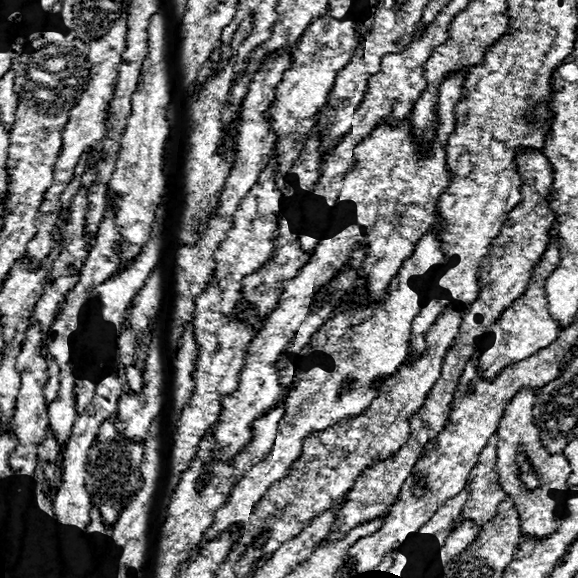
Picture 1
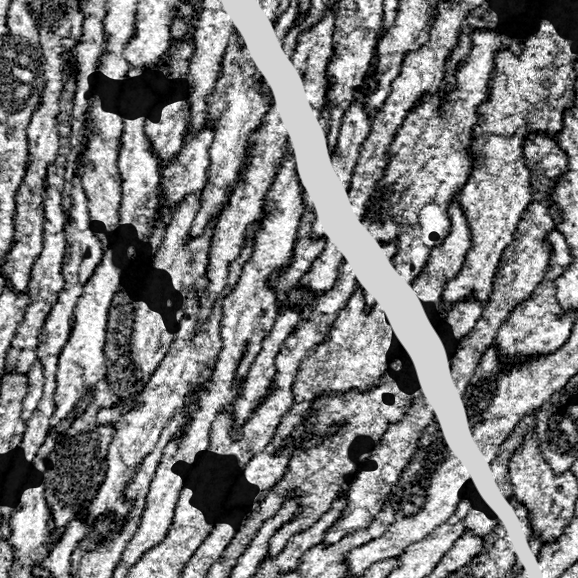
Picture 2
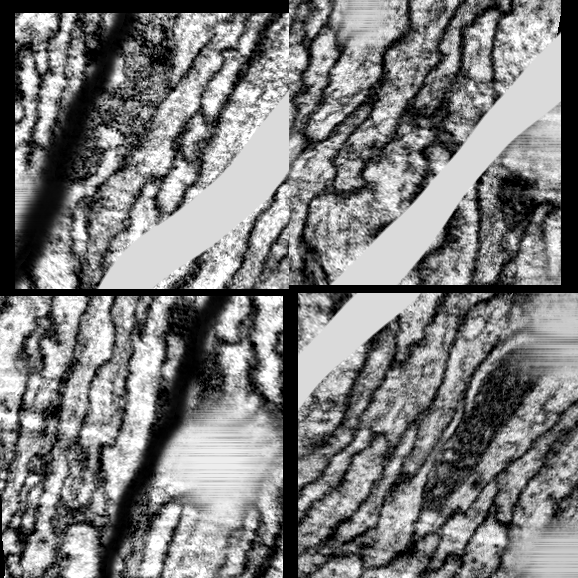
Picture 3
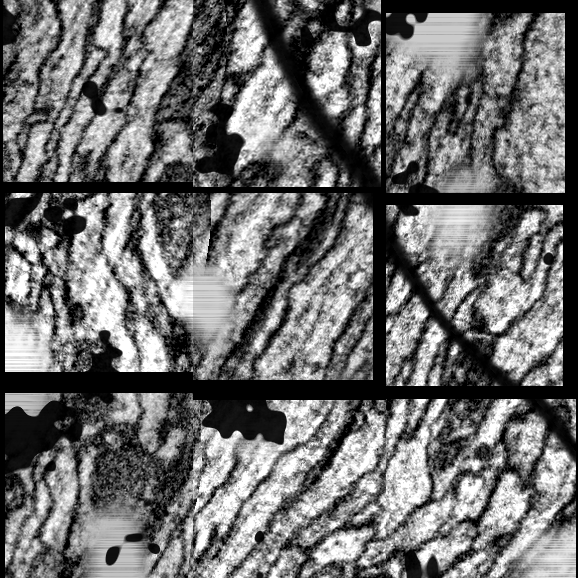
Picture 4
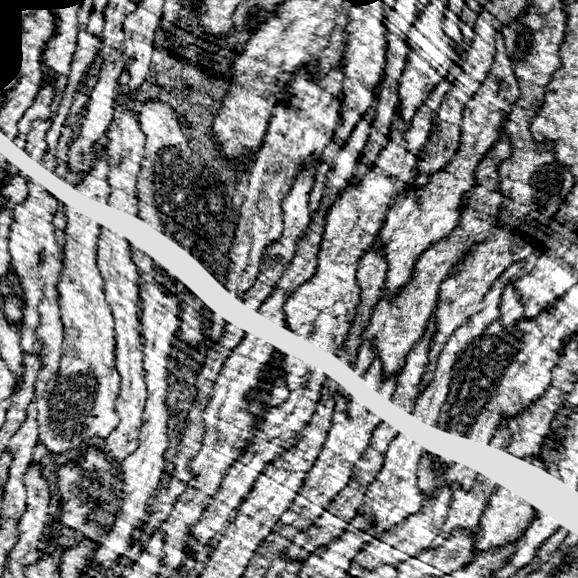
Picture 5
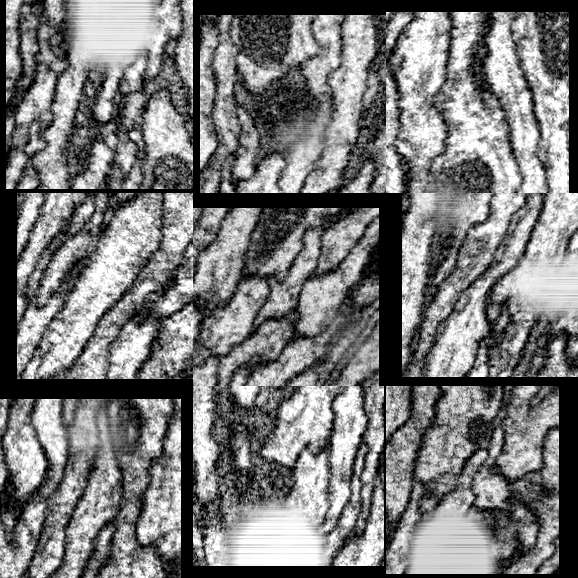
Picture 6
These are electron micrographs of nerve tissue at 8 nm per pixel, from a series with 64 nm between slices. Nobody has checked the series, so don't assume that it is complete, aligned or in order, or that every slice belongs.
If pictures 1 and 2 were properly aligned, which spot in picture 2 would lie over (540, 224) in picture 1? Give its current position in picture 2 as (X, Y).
(551, 226)

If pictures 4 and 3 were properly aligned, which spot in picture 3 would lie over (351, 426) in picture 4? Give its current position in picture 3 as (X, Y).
(358, 446)

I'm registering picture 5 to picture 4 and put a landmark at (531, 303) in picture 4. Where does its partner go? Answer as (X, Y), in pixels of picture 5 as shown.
(570, 286)

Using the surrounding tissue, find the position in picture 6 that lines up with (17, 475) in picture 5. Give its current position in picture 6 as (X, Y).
(225, 94)

